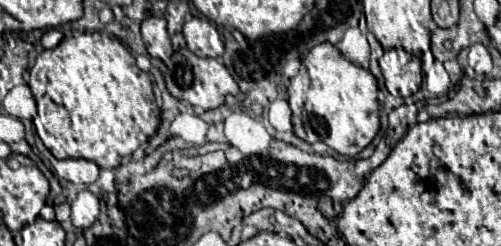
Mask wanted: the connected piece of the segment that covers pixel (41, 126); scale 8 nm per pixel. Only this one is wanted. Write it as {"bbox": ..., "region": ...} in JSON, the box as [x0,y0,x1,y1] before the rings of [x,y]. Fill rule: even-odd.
{"bbox":[29,32,159,168],"region":[[[91,32],[91,34],[73,34],[69,38],[63,38],[63,42],[53,48],[53,50],[43,50],[39,56],[37,56],[37,62],[35,66],[31,68],[29,72],[29,88],[35,96],[35,102],[37,102],[37,118],[33,120],[35,122],[35,130],[41,138],[41,142],[47,146],[47,150],[55,156],[55,158],[85,158],[85,160],[91,160],[95,162],[99,168],[115,168],[119,166],[119,162],[133,154],[149,136],[155,134],[157,126],[159,126],[159,106],[155,104],[155,96],[153,96],[153,78],[149,72],[143,72],[141,68],[137,68],[135,64],[135,58],[133,54],[117,40],[109,38],[107,34],[101,34],[101,32]]]}

